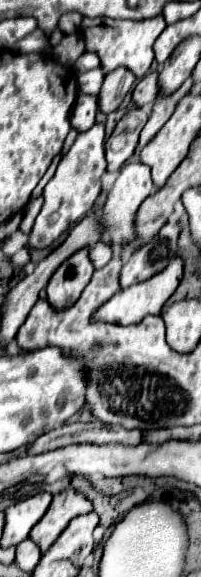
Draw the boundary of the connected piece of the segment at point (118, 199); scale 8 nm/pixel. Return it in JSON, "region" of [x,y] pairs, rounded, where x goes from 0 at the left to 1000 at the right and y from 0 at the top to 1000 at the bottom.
{"region":[[[637,282],[607,289],[577,317],[557,321],[557,328],[537,331],[537,345],[507,359],[507,369],[498,369],[498,397],[507,397],[507,411],[527,411],[547,418],[547,428],[557,432],[597,432],[637,421],[667,421],[677,418],[677,390],[667,390],[667,376],[677,376],[677,366],[687,359],[706,355],[706,348],[726,341],[746,341],[766,334],[766,317],[746,310],[746,296],[736,289],[716,289],[706,282]]]}

